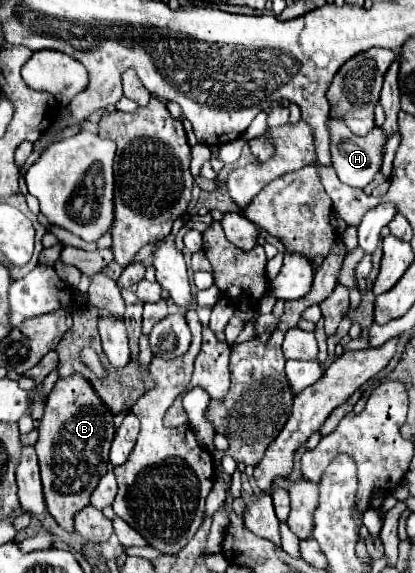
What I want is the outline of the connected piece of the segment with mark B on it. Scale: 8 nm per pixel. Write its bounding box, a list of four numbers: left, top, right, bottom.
[34,374,114,532]

